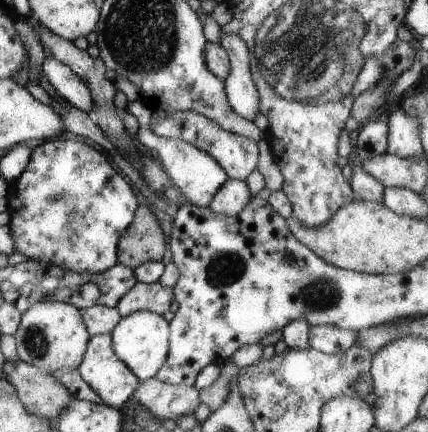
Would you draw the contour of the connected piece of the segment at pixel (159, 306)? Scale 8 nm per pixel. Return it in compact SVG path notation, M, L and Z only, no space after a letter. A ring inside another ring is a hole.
M159 281L151 284L138 282L123 295L115 307L123 317L137 311L163 315L169 310L173 300L174 290L171 287L163 286Z

